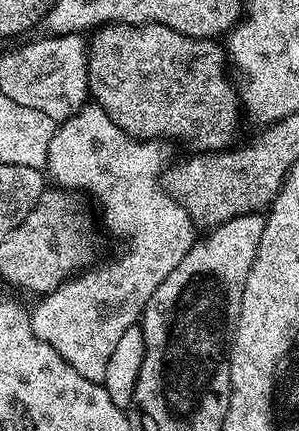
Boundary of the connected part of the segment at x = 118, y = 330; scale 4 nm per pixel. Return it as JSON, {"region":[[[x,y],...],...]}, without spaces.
{"region":[[[94,104],[83,106],[73,117],[58,123],[49,144],[45,170],[50,181],[68,192],[84,190],[87,194],[96,194],[103,205],[103,222],[108,232],[127,241],[123,246],[123,254],[117,255],[112,262],[100,261],[68,278],[53,292],[42,295],[35,310],[33,308],[30,311],[35,335],[57,351],[70,366],[77,368],[85,380],[103,383],[109,359],[113,357],[121,336],[142,319],[143,310],[149,304],[153,292],[161,288],[161,280],[165,280],[165,276],[169,276],[169,272],[173,272],[173,268],[185,260],[189,248],[197,241],[197,223],[191,219],[189,211],[167,193],[161,181],[172,161],[170,152],[163,146],[166,145],[159,140],[140,140],[126,134],[117,128],[117,124],[113,124],[113,120],[109,120],[100,106]]]}

